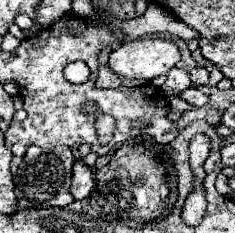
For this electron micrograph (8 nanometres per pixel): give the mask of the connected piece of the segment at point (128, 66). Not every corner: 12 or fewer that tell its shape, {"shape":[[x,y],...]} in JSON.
{"shape":[[137,38],[109,54],[119,78],[153,80],[179,62],[169,38]]}

